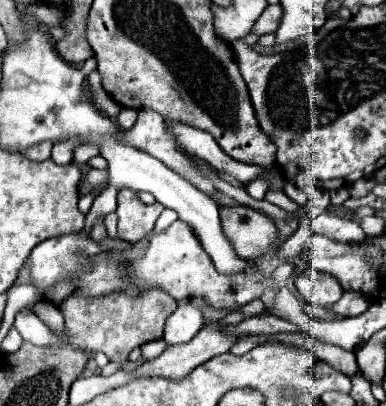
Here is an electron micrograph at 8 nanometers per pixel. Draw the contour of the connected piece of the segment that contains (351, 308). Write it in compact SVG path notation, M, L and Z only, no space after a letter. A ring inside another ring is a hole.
M344 292L342 298L338 300L338 304L334 304L330 310L338 316L358 316L362 312L366 312L366 308L370 306L366 296L360 296L356 292Z

